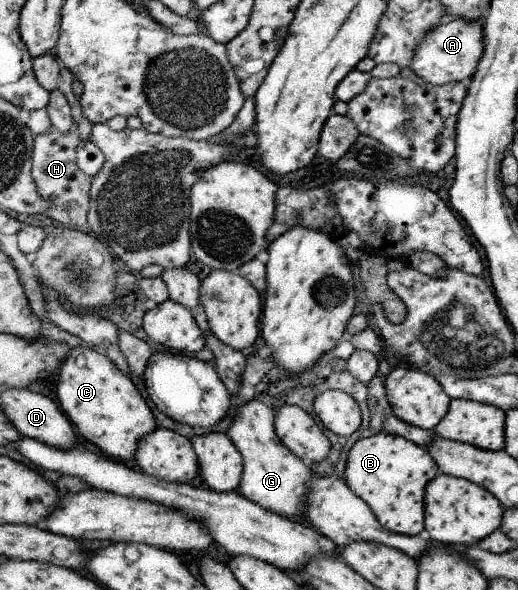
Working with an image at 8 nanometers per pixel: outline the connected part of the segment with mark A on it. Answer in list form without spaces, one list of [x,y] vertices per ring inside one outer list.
[[[482,17],[473,22],[466,18],[453,18],[440,23],[417,46],[410,71],[421,82],[433,86],[464,83],[467,87],[483,54],[483,23]]]

